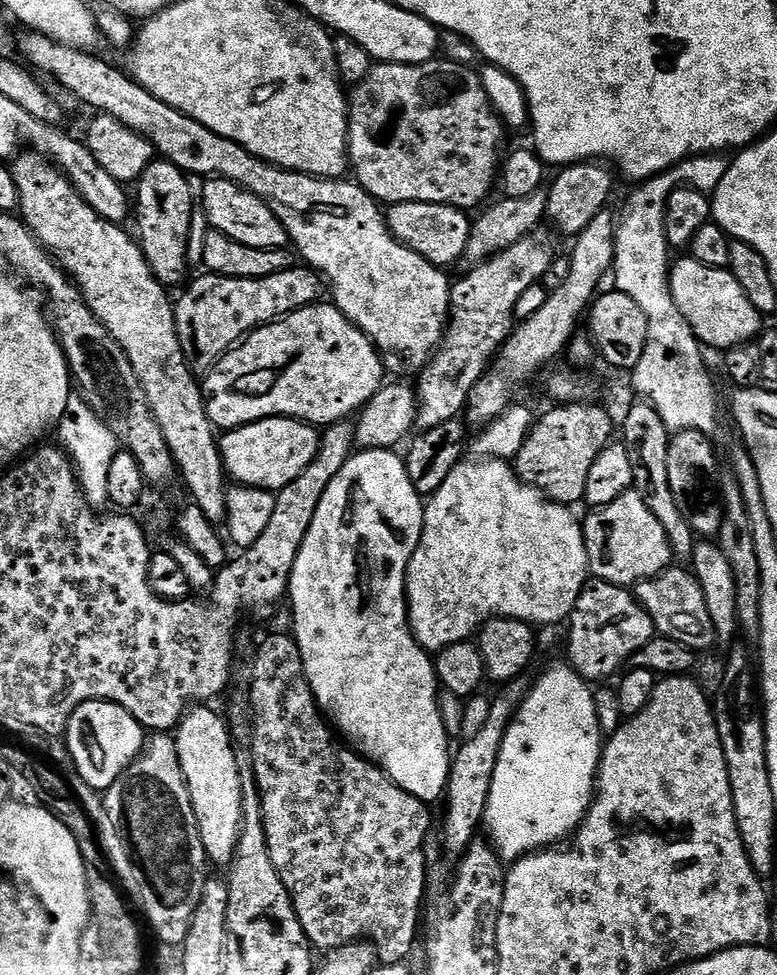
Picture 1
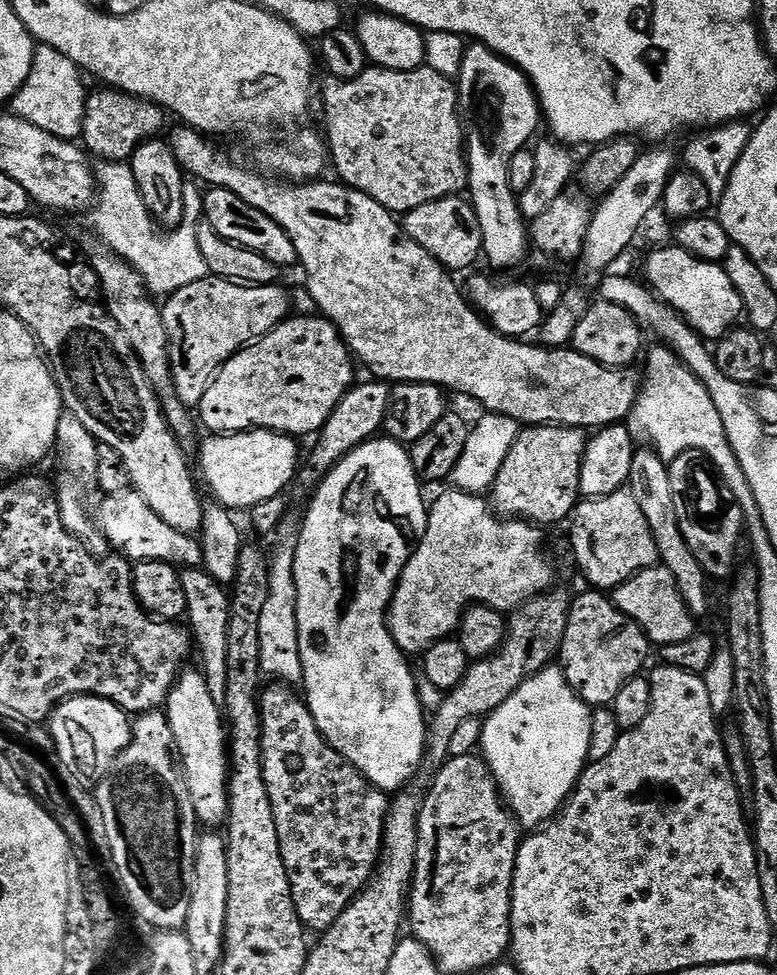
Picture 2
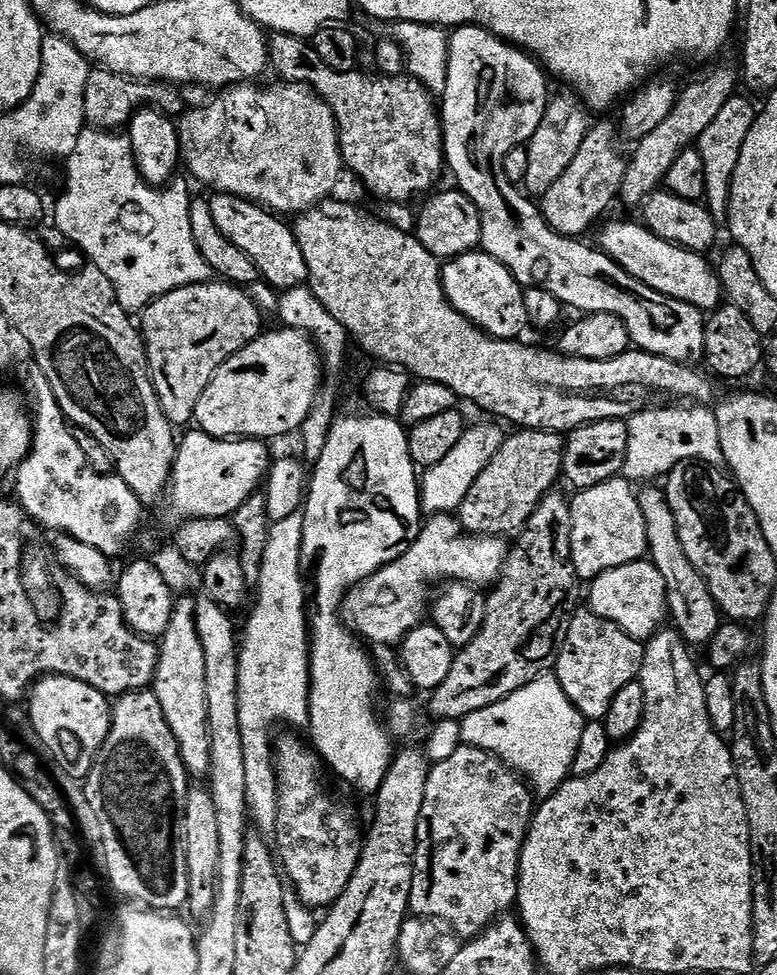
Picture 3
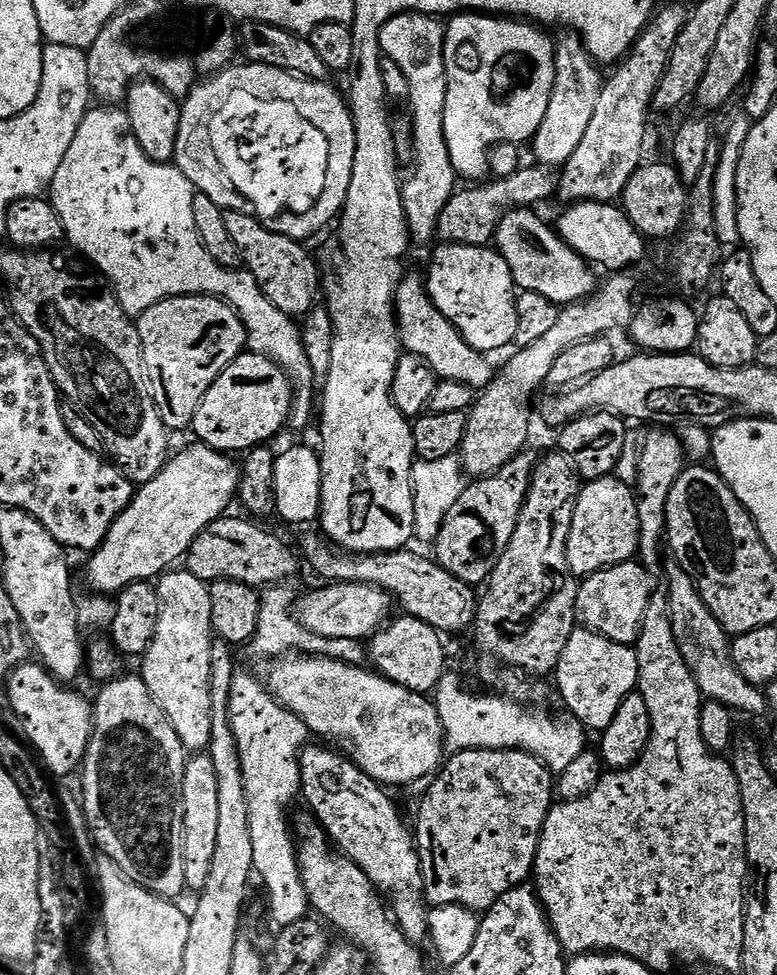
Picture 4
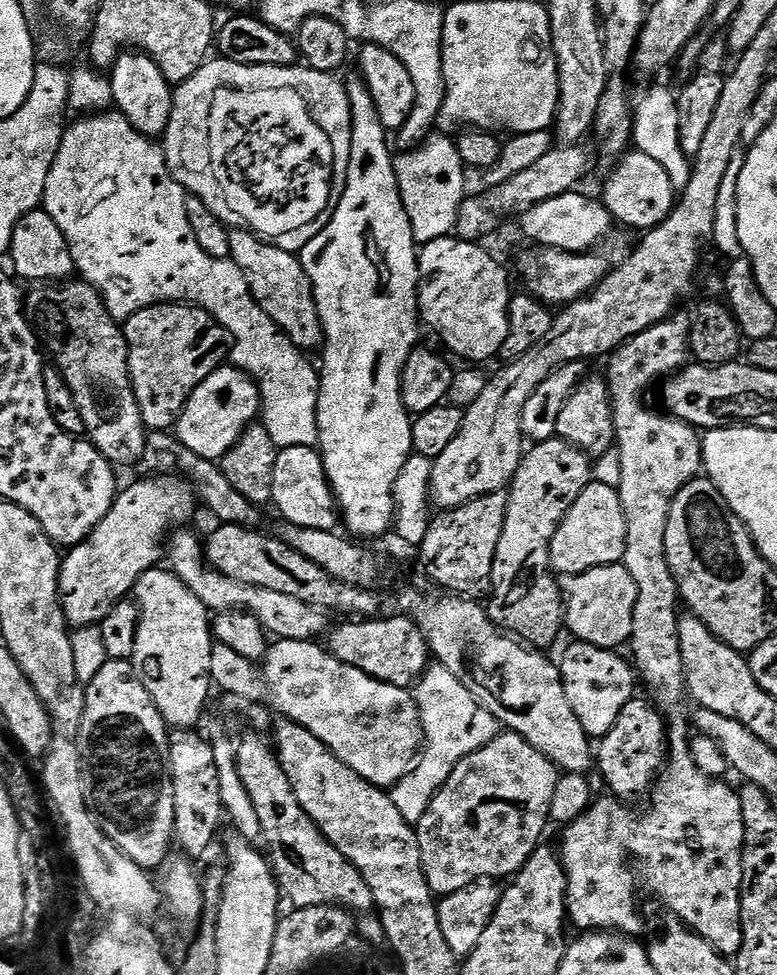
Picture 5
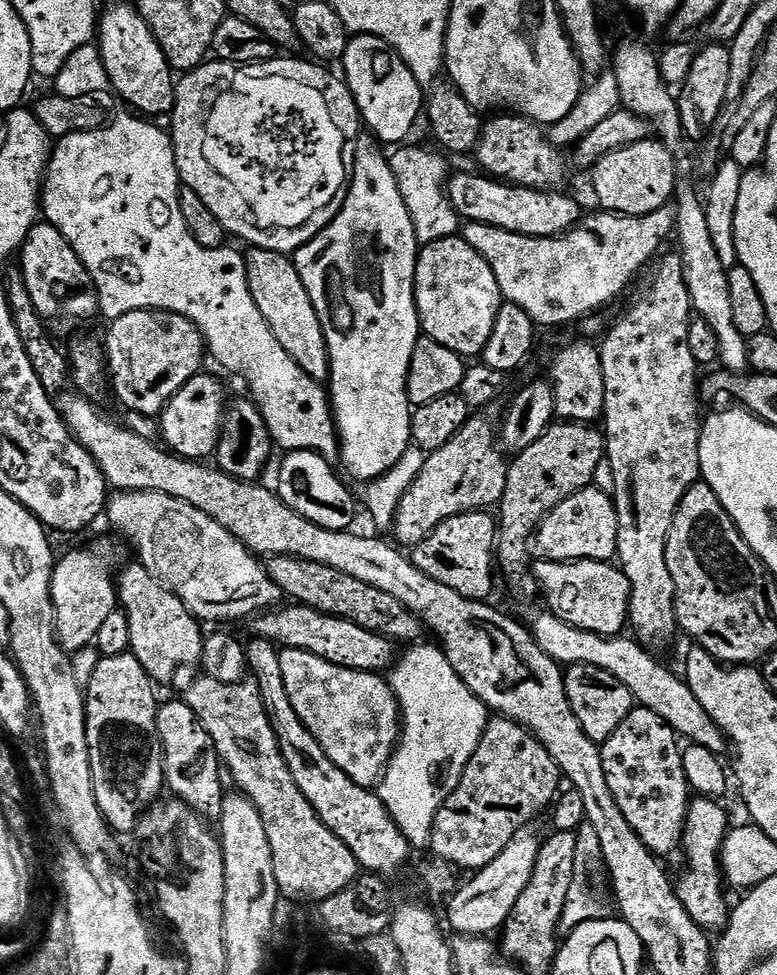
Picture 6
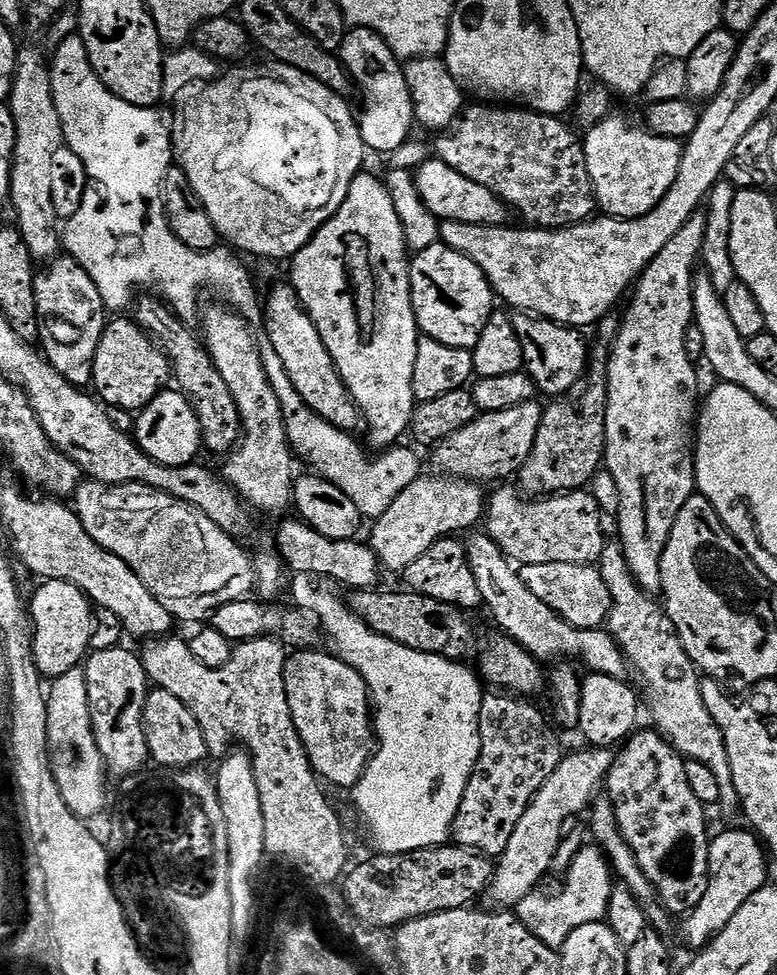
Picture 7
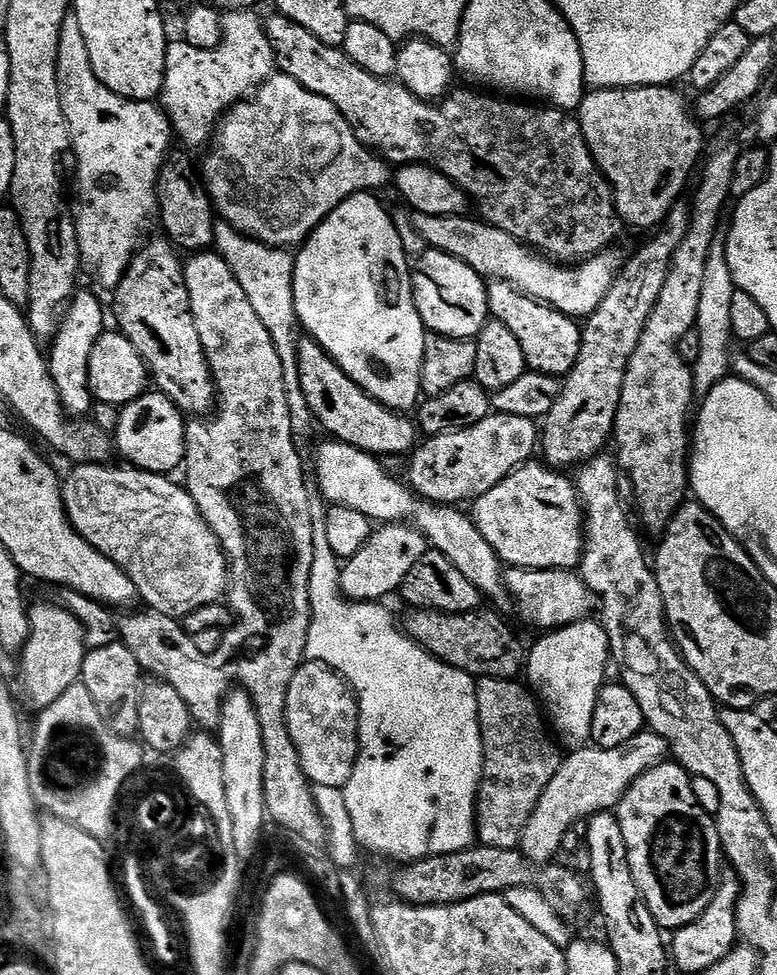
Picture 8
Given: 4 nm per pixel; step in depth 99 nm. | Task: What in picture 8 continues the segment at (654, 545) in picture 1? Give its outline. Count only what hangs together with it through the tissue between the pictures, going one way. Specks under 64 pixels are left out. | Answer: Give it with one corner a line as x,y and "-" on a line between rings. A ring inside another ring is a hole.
529,462
515,468
507,478
498,482
494,490
486,490
471,505
470,515
478,526
482,538
490,542
496,551
496,557
512,568
535,570
537,568
559,568
576,570
584,559
585,519
575,483
567,475
553,470
540,462

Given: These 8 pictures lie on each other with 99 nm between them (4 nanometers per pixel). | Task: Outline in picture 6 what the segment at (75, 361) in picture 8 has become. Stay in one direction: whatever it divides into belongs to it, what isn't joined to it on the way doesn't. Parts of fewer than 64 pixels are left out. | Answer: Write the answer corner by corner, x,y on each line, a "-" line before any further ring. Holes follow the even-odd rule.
37,222
30,230
26,238
24,247
18,253
18,271
24,276
26,290
29,291
30,298
33,299
34,306
37,307
38,314
42,319
53,324
60,324
64,332
72,332
76,324
83,320
92,320
100,312
100,295
96,292
96,283
92,281
92,275
86,270
86,266
74,254
70,242
66,242
64,235
55,226
47,222

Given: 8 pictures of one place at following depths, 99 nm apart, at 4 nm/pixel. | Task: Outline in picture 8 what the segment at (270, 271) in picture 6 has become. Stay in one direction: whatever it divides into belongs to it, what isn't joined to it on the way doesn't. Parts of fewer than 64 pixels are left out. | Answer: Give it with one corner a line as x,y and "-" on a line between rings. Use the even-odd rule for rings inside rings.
304,338
296,345
296,361
298,362
298,378
302,382
302,394
306,394
306,402
312,411
313,421
320,424
329,432
329,437
335,438
339,443
354,446
360,452
371,452
377,458
384,456
400,456
411,453
417,447
418,428
407,415
399,411
387,408
385,404
379,404
372,399
367,392
363,392
357,384
339,368
336,363
322,350
322,346
311,338

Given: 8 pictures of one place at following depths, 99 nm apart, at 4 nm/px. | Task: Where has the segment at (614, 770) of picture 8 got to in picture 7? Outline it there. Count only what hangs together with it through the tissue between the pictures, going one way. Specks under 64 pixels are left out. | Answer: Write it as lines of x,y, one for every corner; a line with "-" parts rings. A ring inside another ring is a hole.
608,750
587,751
565,755
558,770
546,778
542,790
526,806
526,814
518,818
518,826
514,826
506,850
495,861
492,881
488,884
487,899
492,899
497,909
515,909
522,898
541,887
540,879
552,872
554,854
558,854
558,846
566,835
568,820
574,819
584,807
585,811
601,795
614,756

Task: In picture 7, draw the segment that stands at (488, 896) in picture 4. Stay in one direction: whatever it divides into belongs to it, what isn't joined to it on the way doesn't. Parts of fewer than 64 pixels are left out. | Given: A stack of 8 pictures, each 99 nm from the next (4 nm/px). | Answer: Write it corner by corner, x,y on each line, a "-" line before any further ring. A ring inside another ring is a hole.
500,690
485,695
480,707
480,757
452,823
451,839
459,847
498,858
506,850
518,818
526,814
526,806
542,790
546,778
558,770
560,740
532,703
531,699

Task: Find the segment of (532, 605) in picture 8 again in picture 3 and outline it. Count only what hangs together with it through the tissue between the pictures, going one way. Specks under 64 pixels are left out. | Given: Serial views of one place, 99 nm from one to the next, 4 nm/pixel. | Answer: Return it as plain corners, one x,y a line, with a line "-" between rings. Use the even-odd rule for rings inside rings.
647,558
618,566
614,570
606,570
594,577
586,588
586,604
590,611
598,614
598,618
609,620
630,634
630,638
641,642
651,640
669,619
666,581
658,566
654,566

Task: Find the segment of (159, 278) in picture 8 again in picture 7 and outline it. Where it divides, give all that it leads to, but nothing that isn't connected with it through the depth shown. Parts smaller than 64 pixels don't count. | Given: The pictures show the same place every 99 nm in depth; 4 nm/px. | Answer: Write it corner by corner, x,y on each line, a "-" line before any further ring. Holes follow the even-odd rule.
144,294
135,301
134,319
168,357
171,375
174,377
175,387
188,397
194,406
196,417
200,423
200,439
203,447
212,452
227,454
240,443
244,427
238,414
238,406
234,394
230,394
230,386
218,374
218,366
210,358
208,349
201,337
191,332
189,325
181,320
163,299
152,294

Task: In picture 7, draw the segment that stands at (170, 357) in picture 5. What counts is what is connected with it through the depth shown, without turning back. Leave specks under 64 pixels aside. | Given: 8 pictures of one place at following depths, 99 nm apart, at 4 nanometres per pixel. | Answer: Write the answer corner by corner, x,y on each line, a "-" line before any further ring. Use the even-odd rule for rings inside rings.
135,319
112,320
104,325
102,342
94,358
91,387
95,395
110,407
122,407
139,413
170,380
170,365
163,348
136,323
-
96,388
96,389
95,389

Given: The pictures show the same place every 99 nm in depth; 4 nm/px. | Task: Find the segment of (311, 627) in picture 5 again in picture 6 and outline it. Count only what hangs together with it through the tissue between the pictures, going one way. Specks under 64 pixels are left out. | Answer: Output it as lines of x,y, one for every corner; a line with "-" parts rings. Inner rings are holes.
117,491
106,505
106,520
122,535
132,539
138,563
154,579
169,588
183,602
186,610
190,610
190,614
201,622
240,620
243,616
252,618
261,612
275,609
281,603
281,590
268,576
267,567
249,552
245,544
238,542
225,528
218,526
214,518
202,514
202,510
194,510
190,502
170,498
170,494
161,492

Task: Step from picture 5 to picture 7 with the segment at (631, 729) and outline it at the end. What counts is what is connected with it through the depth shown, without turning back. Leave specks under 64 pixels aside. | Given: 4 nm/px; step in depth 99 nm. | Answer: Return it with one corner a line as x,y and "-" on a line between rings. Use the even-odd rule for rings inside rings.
655,730
633,732
619,752
618,759
612,765
612,771
608,773
606,796
612,802
620,833
626,838
630,850
634,850
634,858
638,858
642,874
646,874
646,878
654,886
656,899
668,913
692,913
702,902
707,890
710,833
708,834
708,820
704,817
706,806
694,795
690,778
686,778
686,761

